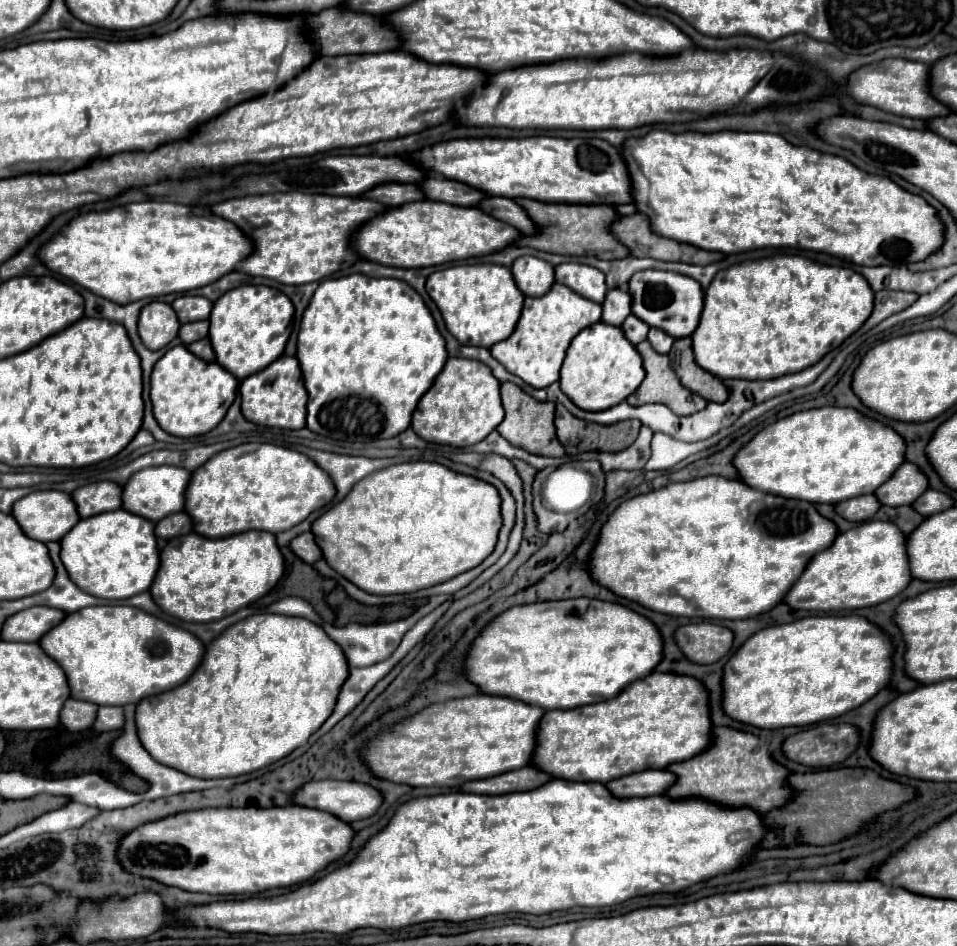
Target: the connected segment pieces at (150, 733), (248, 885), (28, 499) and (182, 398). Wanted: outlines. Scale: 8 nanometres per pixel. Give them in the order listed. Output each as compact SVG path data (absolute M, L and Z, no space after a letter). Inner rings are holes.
M251 615L227 627L205 647L199 669L183 685L139 701L135 709L139 741L155 761L183 769L191 777L215 779L251 773L287 757L325 723L347 675L349 667L343 651L319 625L301 617Z
M287 805L287 807L207 807L181 811L123 835L117 847L119 865L131 875L145 879L155 879L169 887L179 887L185 891L199 891L209 895L245 895L261 893L265 889L293 887L317 871L325 869L331 861L343 857L349 851L353 839L353 829L337 819L335 815L323 813L319 809Z
M33 491L15 503L11 515L27 537L41 543L61 541L79 521L71 495L63 491Z
M179 345L169 349L157 363L151 375L153 415L161 429L177 437L195 437L215 429L225 417L235 399L239 381L219 363L207 363Z

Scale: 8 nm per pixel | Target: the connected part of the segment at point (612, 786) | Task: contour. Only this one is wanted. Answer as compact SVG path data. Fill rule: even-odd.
M649 769L643 773L631 773L627 777L619 777L615 781L605 783L611 795L619 799L627 797L649 797L649 795L663 795L667 785L671 785L675 777L665 769Z

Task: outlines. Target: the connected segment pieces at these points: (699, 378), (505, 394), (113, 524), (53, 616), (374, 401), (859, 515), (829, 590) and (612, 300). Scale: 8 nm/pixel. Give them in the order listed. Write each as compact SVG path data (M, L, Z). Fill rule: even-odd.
M691 337L675 339L675 345L673 345L669 357L671 357L671 365L673 365L675 373L679 375L679 381L687 389L691 389L693 393L699 393L707 401L715 401L715 403L727 401L729 393L727 393L727 387L723 385L723 381L719 377L711 375L709 371L703 371L695 363L693 349L691 349Z
M503 383L501 385L501 399L505 409L505 421L497 427L497 431L511 443L517 445L533 455L545 455L545 457L565 457L565 449L559 443L555 435L553 415L555 415L555 403L541 403L529 397L525 391L521 391L515 383Z
M125 509L81 519L61 541L61 561L69 579L85 593L101 599L127 599L149 591L159 569L157 537L153 523Z
M31 607L11 615L1 629L3 641L39 641L49 629L59 625L63 611L51 607Z
M347 275L323 281L303 313L297 359L301 363L305 387L309 391L307 429L341 441L389 439L405 431L417 401L433 385L447 361L445 339L435 329L421 295L399 279L373 279L367 275Z
M873 495L853 497L851 501L841 501L835 505L835 513L847 521L865 521L871 519L879 509L879 501Z
M867 521L859 527L853 527L845 533L839 533L835 541L819 551L811 561L807 563L801 577L793 583L793 587L783 597L783 603L787 603L795 611L845 611L845 609L861 609L879 605L897 593L901 593L911 581L909 575L909 563L905 553L905 535L887 521Z
M611 289L603 301L601 321L607 325L619 327L627 319L629 313L631 313L631 295L619 289Z

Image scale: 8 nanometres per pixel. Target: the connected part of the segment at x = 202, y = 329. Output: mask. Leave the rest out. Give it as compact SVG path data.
M209 321L185 323L185 325L181 325L181 329L179 329L179 337L181 337L181 341L183 341L185 345L207 337L207 333L209 333Z

